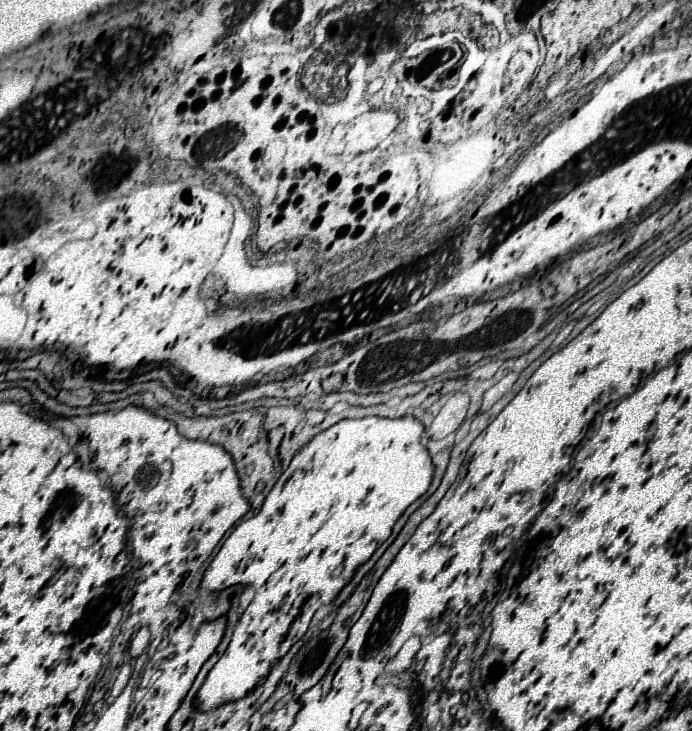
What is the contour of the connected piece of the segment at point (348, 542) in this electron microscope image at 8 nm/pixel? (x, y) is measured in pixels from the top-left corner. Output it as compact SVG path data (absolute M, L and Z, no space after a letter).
M366 416L336 422L304 444L266 496L260 512L236 526L236 530L226 538L220 552L206 568L200 588L220 592L228 586L242 584L254 586L256 596L238 618L226 652L208 672L194 698L194 706L200 712L240 700L264 684L272 664L284 658L304 636L314 612L336 600L338 592L352 580L356 568L368 562L370 556L388 540L392 526L404 510L426 494L432 482L434 464L428 448L420 442L422 432L424 426L416 418Z

